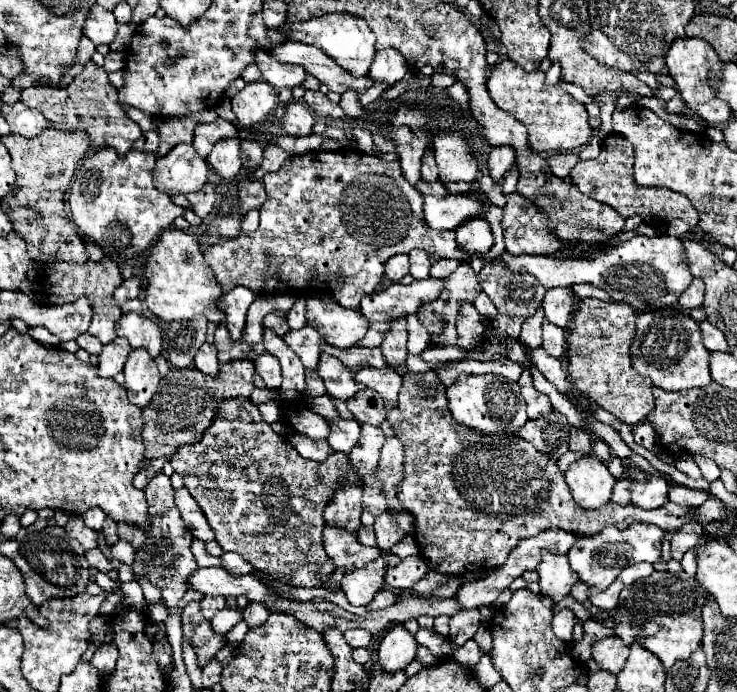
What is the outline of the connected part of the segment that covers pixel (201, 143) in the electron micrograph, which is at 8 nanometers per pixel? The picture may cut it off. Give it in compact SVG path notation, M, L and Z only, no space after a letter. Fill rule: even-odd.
M222 118L210 122L210 124L200 124L194 130L194 148L202 158L206 158L212 150L212 146L222 140L222 138L238 138L238 128Z

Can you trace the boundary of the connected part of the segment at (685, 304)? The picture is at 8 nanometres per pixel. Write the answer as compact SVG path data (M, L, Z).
M694 278L692 284L682 292L678 304L684 310L692 310L692 308L702 306L702 302L704 302L704 282L700 278Z

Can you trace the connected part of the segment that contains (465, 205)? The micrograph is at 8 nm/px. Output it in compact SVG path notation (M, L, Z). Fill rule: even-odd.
M476 194L464 196L424 196L424 220L434 230L454 230L464 220L478 216L482 210L482 200Z

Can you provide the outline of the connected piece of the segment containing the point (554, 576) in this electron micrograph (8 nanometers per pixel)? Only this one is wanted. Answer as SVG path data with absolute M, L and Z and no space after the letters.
M542 552L542 560L538 564L540 574L540 590L544 596L550 596L554 602L560 602L570 594L570 588L578 582L578 576L570 570L566 556L556 556L550 552Z

